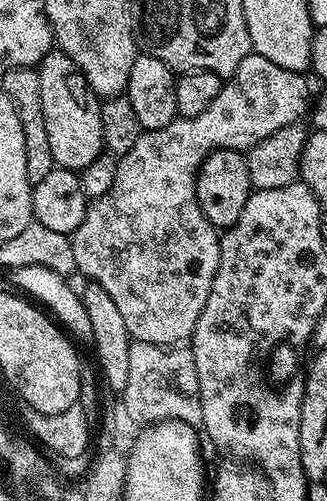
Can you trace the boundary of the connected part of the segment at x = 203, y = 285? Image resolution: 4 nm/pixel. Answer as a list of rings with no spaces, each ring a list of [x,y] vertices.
[[[249,54],[246,58],[242,58],[238,70],[234,70],[234,74],[224,80],[222,90],[218,90],[218,98],[214,98],[214,102],[210,102],[210,106],[206,106],[206,110],[202,114],[198,114],[198,118],[177,118],[171,120],[165,128],[141,131],[138,142],[134,142],[134,146],[130,146],[126,155],[119,157],[110,190],[106,190],[106,194],[102,194],[102,198],[89,203],[82,226],[78,226],[78,230],[72,232],[70,239],[74,250],[76,272],[79,275],[88,276],[84,278],[93,284],[102,286],[102,290],[106,290],[106,294],[110,294],[114,306],[118,306],[118,311],[122,313],[122,318],[126,322],[126,330],[132,340],[141,340],[161,346],[176,346],[191,337],[194,326],[198,322],[198,314],[202,314],[202,306],[206,306],[206,298],[210,298],[210,286],[214,282],[214,274],[218,270],[221,237],[221,233],[206,218],[206,214],[202,214],[202,206],[198,206],[196,172],[202,166],[205,158],[214,150],[219,148],[247,150],[253,148],[258,142],[262,142],[262,138],[270,138],[270,134],[274,134],[274,130],[282,130],[282,126],[297,123],[301,119],[300,115],[304,111],[307,113],[310,108],[307,79],[309,80],[307,75],[282,70],[282,66],[274,66],[274,62],[270,62],[270,58]]]

